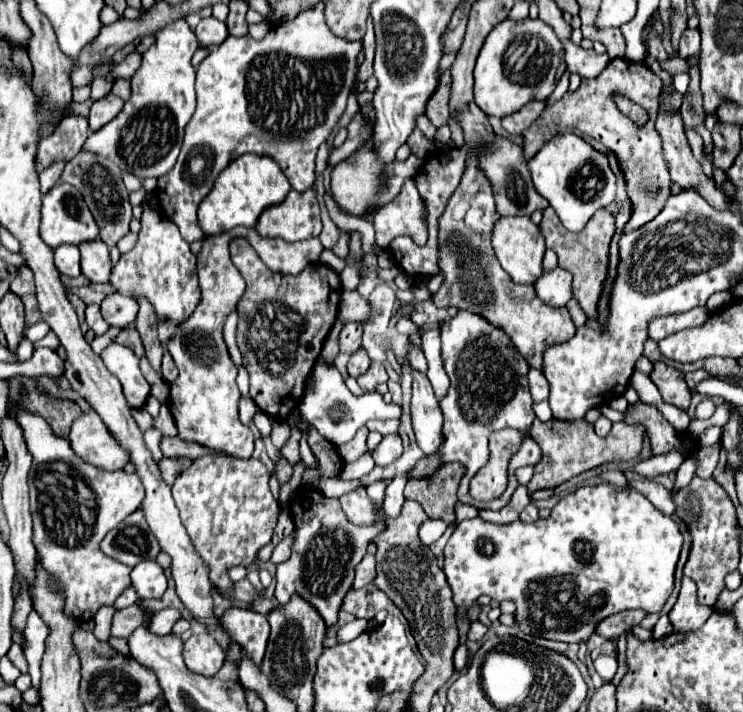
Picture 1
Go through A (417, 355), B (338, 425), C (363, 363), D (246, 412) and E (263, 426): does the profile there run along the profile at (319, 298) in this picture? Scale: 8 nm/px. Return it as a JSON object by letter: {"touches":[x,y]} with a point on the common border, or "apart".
{"A":"apart","B":{"touches":[306,384]},"C":"apart","D":{"touches":[254,403]},"E":{"touches":[267,413]}}

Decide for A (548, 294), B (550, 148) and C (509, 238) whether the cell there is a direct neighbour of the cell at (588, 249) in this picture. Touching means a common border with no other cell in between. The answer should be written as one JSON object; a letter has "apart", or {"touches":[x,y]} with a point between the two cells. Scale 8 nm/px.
{"A":{"touches":[571,279]},"B":{"touches":[569,229]},"C":{"touches":[543,236]}}

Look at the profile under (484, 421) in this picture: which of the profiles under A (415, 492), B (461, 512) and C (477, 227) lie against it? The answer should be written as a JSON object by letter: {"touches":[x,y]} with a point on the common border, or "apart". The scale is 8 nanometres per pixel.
{"A":{"touches":[463,475]},"B":{"touches":[469,504]},"C":{"touches":[501,330]}}

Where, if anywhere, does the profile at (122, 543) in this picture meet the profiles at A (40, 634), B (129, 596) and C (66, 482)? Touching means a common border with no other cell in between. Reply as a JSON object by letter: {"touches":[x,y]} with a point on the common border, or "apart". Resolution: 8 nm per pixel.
{"A":"apart","B":"apart","C":{"touches":[105,537]}}

